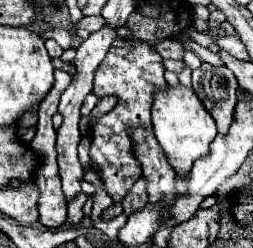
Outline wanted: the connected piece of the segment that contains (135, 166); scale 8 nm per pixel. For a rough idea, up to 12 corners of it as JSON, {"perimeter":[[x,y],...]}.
{"perimeter":[[116,38],[93,93],[118,104],[92,124],[90,158],[114,202],[142,178],[132,130],[152,130],[166,90],[150,44]]}

